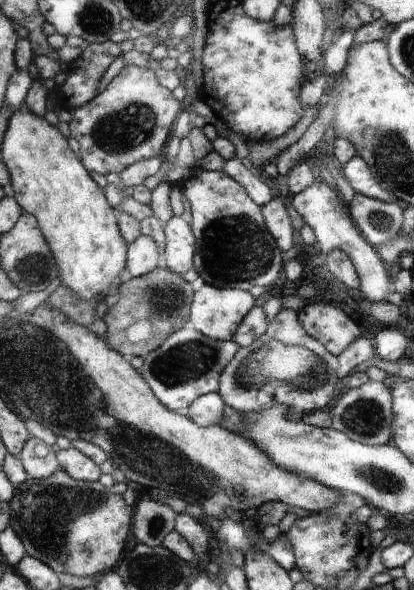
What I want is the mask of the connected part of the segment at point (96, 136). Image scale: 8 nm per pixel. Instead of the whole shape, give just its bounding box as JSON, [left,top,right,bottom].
[70,64,182,176]

